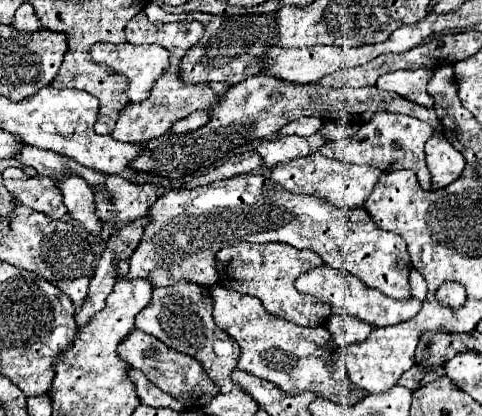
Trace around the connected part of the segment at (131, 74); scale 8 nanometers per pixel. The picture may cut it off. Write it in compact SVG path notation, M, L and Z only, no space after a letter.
M95 44L91 48L91 56L93 62L103 64L113 68L117 74L127 76L129 80L129 88L127 88L127 96L131 98L131 102L143 102L149 98L149 92L153 88L153 82L161 78L161 72L165 72L165 68L169 66L169 52L165 52L161 46L157 44L147 44L147 46L133 46L133 44Z

